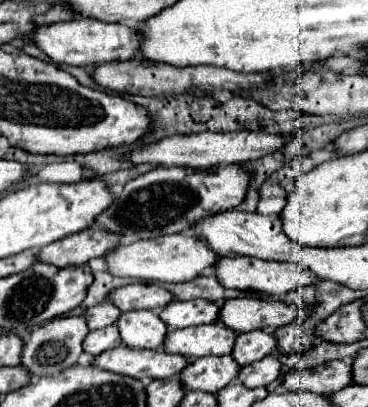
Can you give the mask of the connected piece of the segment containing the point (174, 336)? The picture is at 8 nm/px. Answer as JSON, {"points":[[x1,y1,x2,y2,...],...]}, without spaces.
{"points":[[222,323,186,327,168,331,162,349,166,353,184,355,190,359,198,359,204,355,230,355,236,335,238,333,224,327]]}

